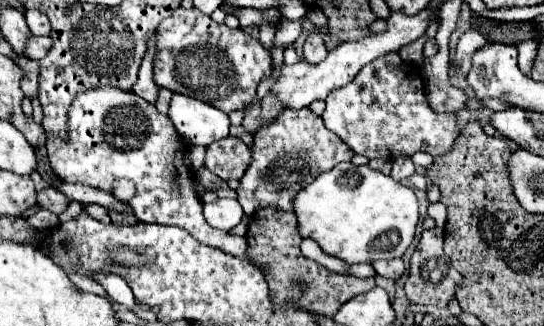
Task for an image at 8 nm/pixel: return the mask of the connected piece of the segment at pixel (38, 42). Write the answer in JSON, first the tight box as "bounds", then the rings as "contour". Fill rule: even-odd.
{"bounds":[25,35,53,59],"contour":[[[31,35],[29,37],[29,47],[25,47],[25,57],[29,57],[29,59],[43,59],[49,53],[51,45],[53,43],[51,43],[49,37],[35,37],[35,35]]]}

